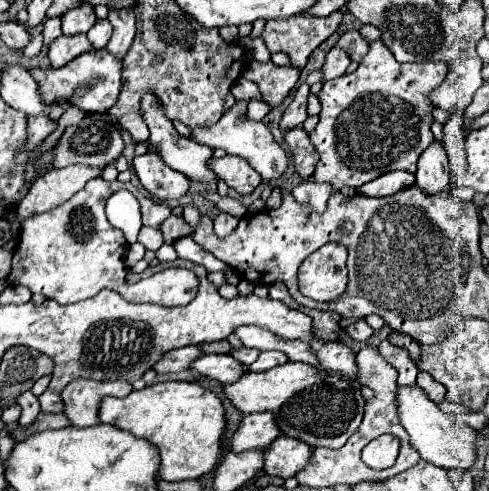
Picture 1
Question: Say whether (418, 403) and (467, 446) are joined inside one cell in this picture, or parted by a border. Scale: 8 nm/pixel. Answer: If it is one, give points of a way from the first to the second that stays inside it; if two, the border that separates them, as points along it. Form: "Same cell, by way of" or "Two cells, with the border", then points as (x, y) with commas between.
Same cell, by way of (449, 445)

